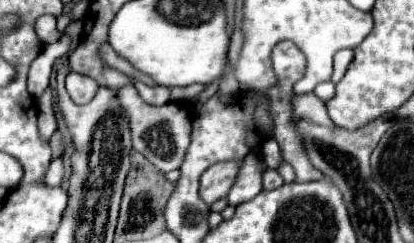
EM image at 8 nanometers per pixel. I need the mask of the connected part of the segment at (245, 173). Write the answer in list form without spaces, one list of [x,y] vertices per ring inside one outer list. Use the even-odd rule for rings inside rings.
[[[248,154],[248,160],[244,162],[230,194],[228,194],[228,204],[238,206],[242,202],[252,200],[256,194],[262,192],[262,172],[264,172],[264,162],[256,154]]]

